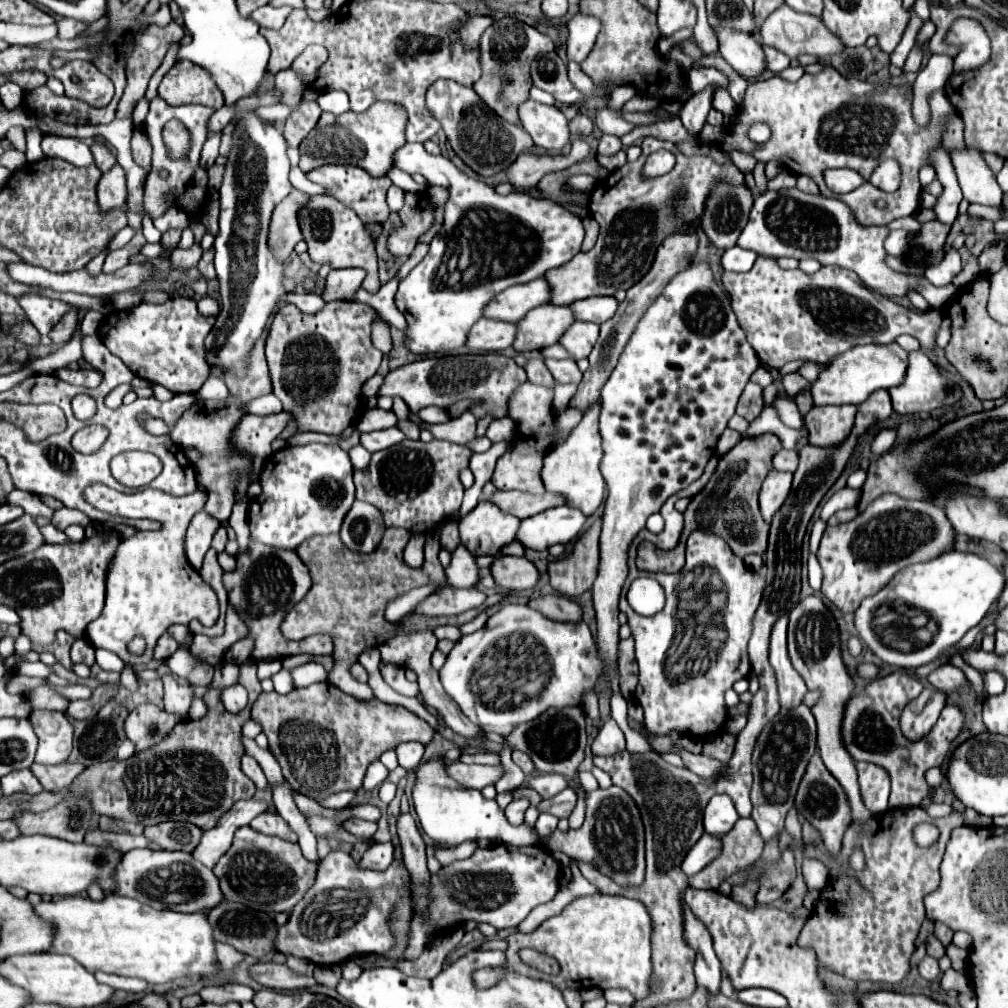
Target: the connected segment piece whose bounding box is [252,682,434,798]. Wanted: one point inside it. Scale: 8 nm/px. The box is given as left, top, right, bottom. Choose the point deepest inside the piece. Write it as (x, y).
(323, 739)

